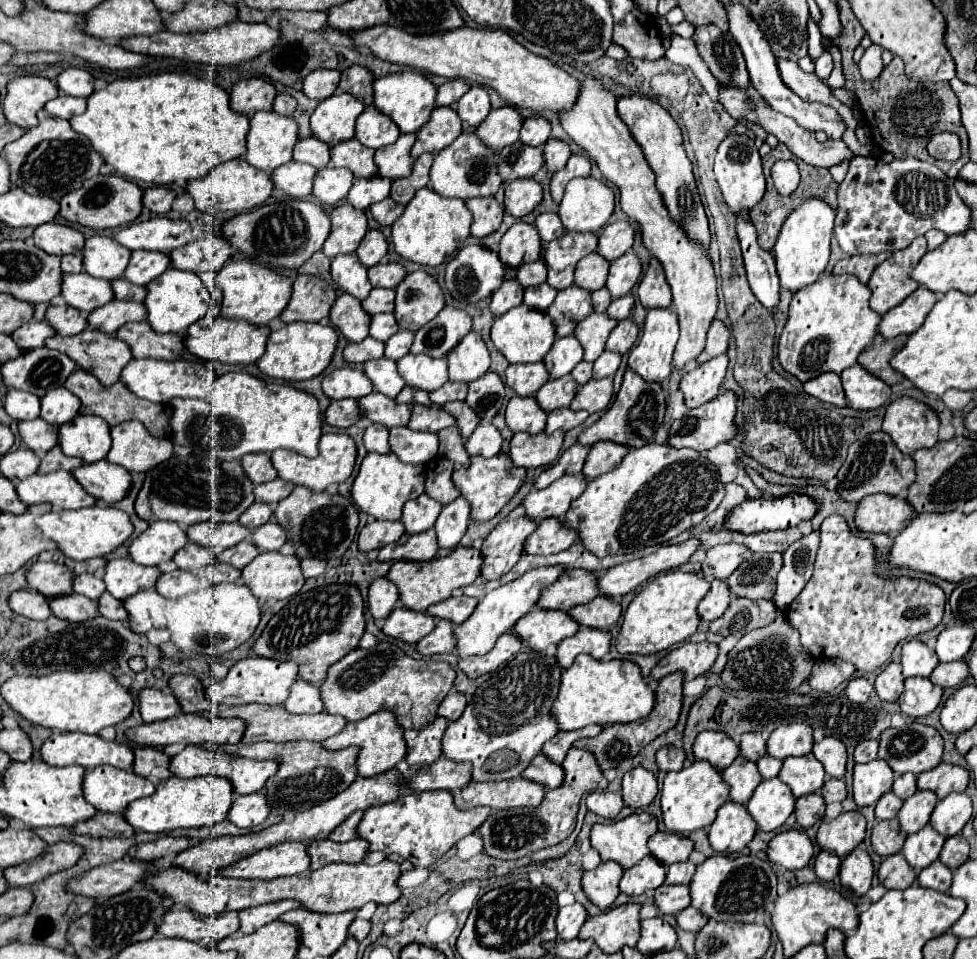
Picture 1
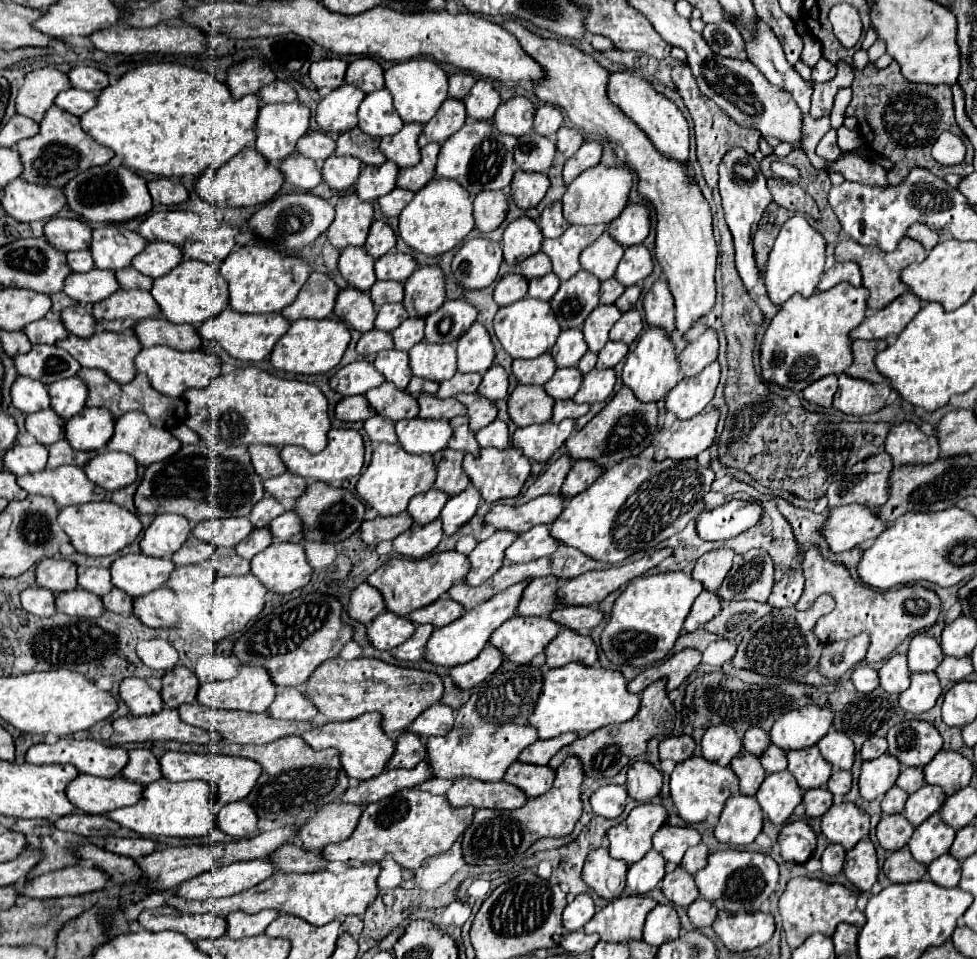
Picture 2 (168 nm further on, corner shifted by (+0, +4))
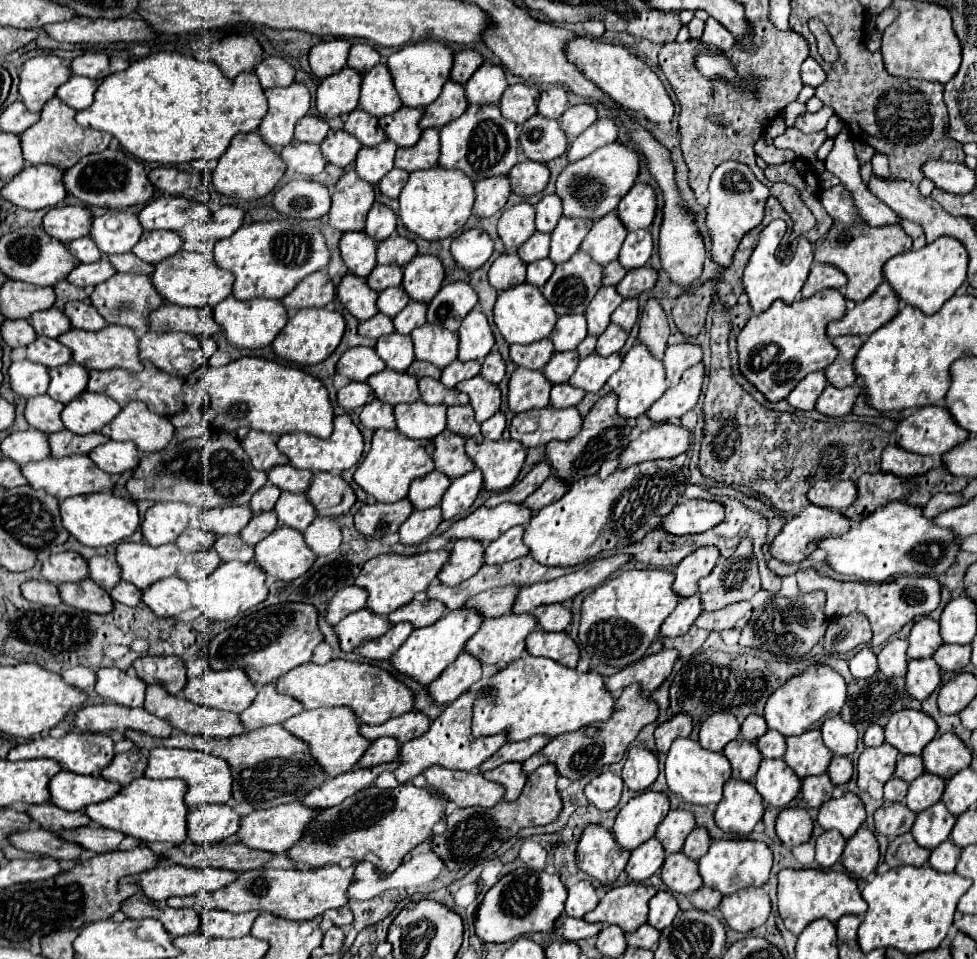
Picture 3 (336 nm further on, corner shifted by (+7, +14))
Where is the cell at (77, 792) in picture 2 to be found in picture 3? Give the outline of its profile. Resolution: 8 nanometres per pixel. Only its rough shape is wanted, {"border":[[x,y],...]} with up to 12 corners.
{"border":[[61,770],[49,782],[49,802],[83,810],[113,798],[119,784]]}

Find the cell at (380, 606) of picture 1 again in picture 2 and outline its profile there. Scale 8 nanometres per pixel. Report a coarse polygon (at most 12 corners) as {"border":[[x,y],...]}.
{"border":[[368,582],[352,592],[350,618],[370,624],[384,610],[382,594]]}

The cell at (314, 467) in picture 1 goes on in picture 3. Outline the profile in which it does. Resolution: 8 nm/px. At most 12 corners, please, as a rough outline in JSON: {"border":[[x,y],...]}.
{"border":[[335,416],[331,438],[293,432],[277,440],[291,466],[343,472],[363,454],[353,420]]}

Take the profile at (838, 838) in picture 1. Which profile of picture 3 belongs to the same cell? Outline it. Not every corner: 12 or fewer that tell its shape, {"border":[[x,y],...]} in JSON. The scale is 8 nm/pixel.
{"border":[[853,792],[819,808],[817,822],[851,838],[865,822],[865,806]]}

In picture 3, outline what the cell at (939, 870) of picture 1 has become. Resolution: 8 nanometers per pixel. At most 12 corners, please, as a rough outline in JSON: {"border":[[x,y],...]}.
{"border":[[945,840],[929,858],[939,872],[953,872],[961,848]]}

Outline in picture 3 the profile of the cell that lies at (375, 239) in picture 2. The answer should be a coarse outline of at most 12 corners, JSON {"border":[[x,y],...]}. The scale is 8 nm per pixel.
{"border":[[373,204],[365,232],[373,240],[395,232],[397,216],[385,204]]}

